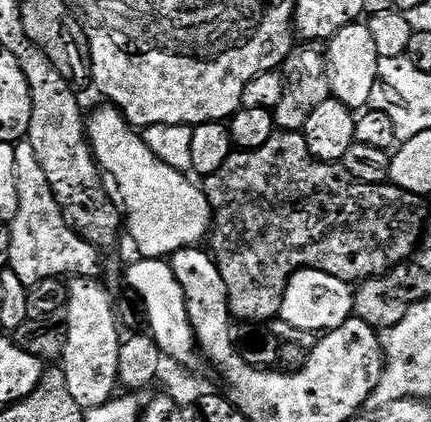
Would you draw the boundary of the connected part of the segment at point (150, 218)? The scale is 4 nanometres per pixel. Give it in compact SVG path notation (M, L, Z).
M115 107L97 109L87 121L89 143L93 146L93 155L97 164L106 174L113 176L117 184L116 196L119 198L120 208L123 210L123 225L127 230L127 237L137 244L137 249L145 259L168 259L181 249L191 249L202 244L201 240L208 238L211 233L212 210L209 200L205 198L205 190L200 184L192 185L186 174L178 169L167 167L147 147L144 136L134 129L123 114Z

